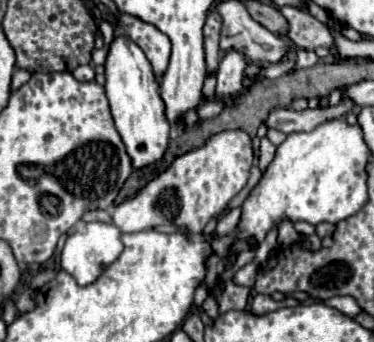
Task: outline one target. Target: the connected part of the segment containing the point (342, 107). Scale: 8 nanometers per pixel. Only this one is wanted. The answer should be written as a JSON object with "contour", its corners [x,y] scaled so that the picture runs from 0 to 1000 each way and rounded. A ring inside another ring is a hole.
{"contour":[[[909,292],[904,310],[893,316],[845,316],[845,322],[727,322],[727,333],[717,333],[717,345],[706,351],[711,374],[738,374],[754,380],[765,392],[781,386],[834,386],[845,368],[856,368],[872,351],[893,351],[920,339],[930,322],[941,316],[941,298],[930,292]]]}

